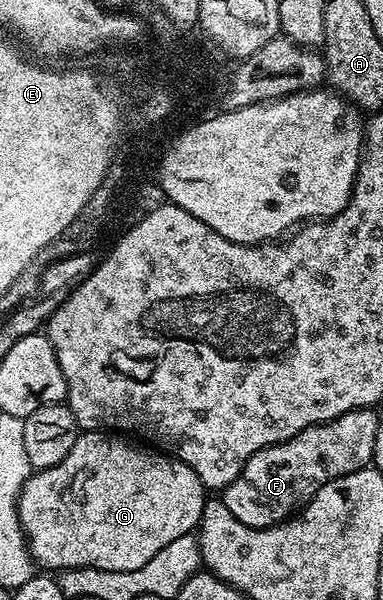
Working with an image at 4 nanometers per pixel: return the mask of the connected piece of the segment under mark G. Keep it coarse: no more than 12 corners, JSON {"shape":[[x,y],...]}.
{"shape":[[83,431],[31,471],[39,569],[140,570],[202,521],[175,456]]}

